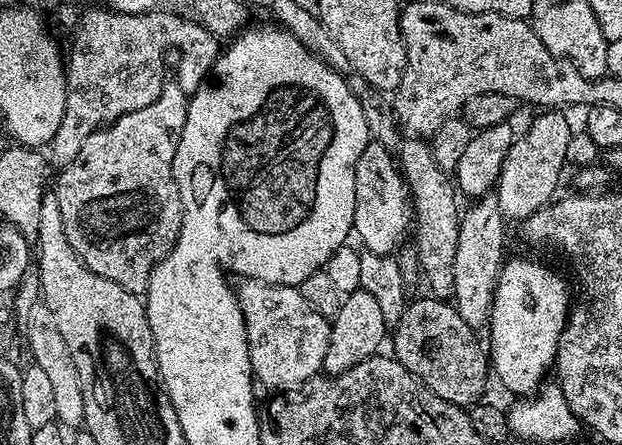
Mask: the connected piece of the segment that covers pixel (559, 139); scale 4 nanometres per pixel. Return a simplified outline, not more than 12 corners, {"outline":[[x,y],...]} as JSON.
{"outline":[[539,112],[514,139],[493,187],[521,224],[556,197],[573,133]]}

